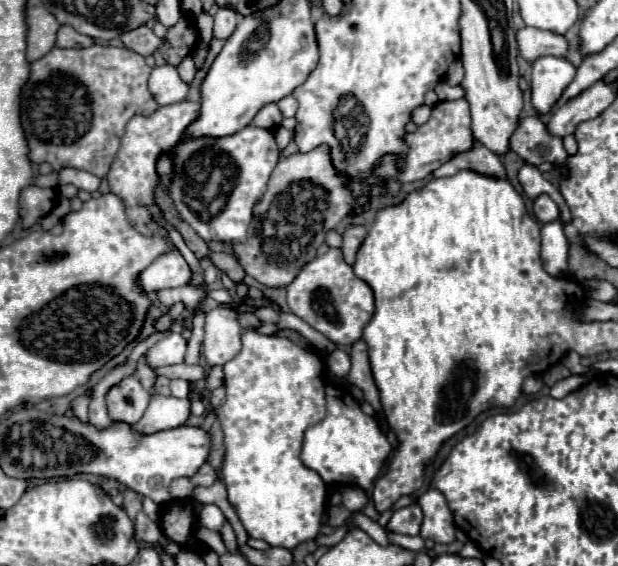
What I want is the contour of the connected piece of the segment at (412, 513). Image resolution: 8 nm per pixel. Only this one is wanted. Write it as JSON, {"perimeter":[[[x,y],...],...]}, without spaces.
{"perimeter":[[[419,505],[403,507],[391,515],[385,529],[391,533],[401,533],[401,535],[419,535],[421,519],[423,519],[423,515],[421,515]]]}

